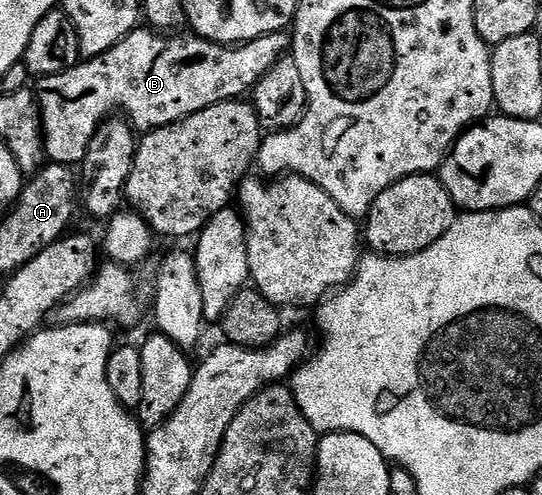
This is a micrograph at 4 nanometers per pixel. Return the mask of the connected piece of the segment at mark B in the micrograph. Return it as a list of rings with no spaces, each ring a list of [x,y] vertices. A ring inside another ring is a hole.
[[[138,26],[132,32],[128,32],[115,46],[111,46],[111,50],[107,50],[98,56],[90,56],[82,59],[71,70],[63,70],[59,74],[40,77],[36,81],[37,88],[35,87],[35,95],[37,104],[41,108],[41,130],[45,133],[46,157],[54,164],[80,165],[82,158],[87,154],[87,146],[91,146],[91,138],[95,138],[95,130],[99,130],[99,126],[104,120],[108,120],[110,116],[117,113],[120,113],[124,119],[128,120],[134,129],[140,130],[142,133],[147,133],[152,132],[154,128],[162,128],[168,124],[179,122],[191,114],[199,114],[199,110],[207,110],[207,106],[215,106],[219,102],[240,100],[248,97],[252,93],[255,85],[275,66],[275,62],[279,62],[281,57],[286,55],[291,48],[291,36],[285,30],[272,32],[271,34],[263,34],[259,38],[251,38],[246,44],[216,44],[196,34],[188,34],[189,36],[177,35],[181,34],[162,34],[160,31],[148,26]]]

